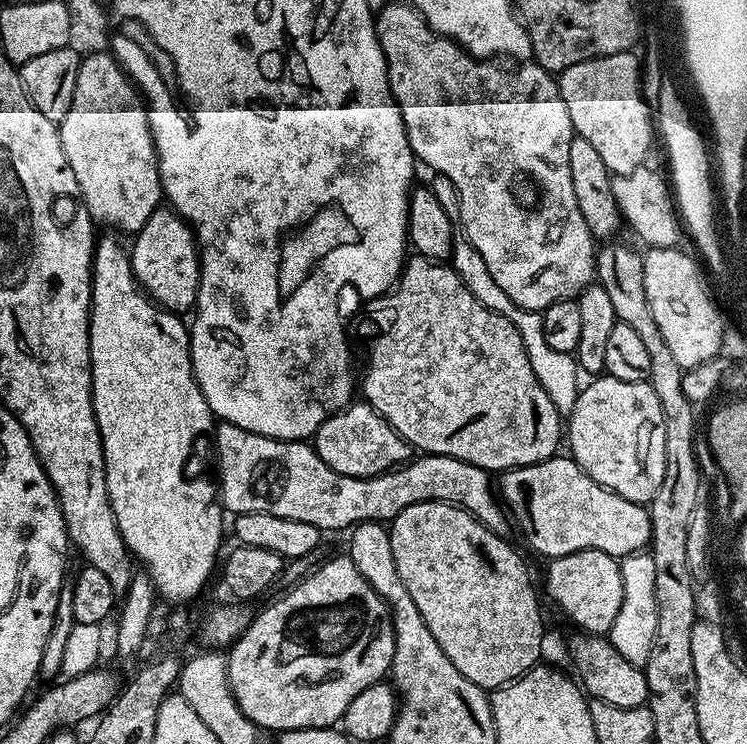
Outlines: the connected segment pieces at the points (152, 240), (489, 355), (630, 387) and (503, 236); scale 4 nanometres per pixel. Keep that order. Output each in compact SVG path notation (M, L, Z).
M161 206L146 218L146 226L135 233L133 240L136 241L130 244L132 273L147 296L169 312L191 313L200 289L200 249L196 246L191 224L171 207Z
M409 255L400 272L400 279L387 294L367 301L368 316L376 323L376 333L368 340L368 365L364 368L364 396L363 399L375 410L406 443L413 449L429 456L449 456L458 458L462 462L470 462L479 468L485 468L490 474L500 474L505 470L524 468L528 464L541 464L543 460L551 460L557 455L560 442L562 444L562 414L550 402L546 390L538 382L534 370L530 366L530 358L522 346L522 338L513 324L505 316L492 312L458 278L458 274L447 263L428 260L425 256Z
M607 374L593 380L581 389L568 413L569 453L603 488L628 501L651 503L665 478L666 428L658 396L648 381L630 383Z
M404 2L404 4L388 4L384 9L375 13L374 19L376 21L376 33L380 39L380 45L384 51L384 57L388 63L388 81L390 82L390 90L392 96L396 100L396 104L400 108L402 114L402 122L404 123L404 129L406 130L406 138L410 142L412 147L412 154L416 157L417 161L421 165L429 164L432 168L437 168L439 175L445 180L454 182L456 187L456 193L460 199L460 218L458 221L459 227L464 227L462 232L463 239L468 240L474 246L474 250L478 250L478 254L482 254L482 262L486 262L486 267L490 269L490 275L494 277L494 282L498 282L498 286L502 286L502 291L505 292L506 298L510 298L516 304L517 308L524 308L528 312L543 313L544 309L551 306L554 302L559 300L570 300L579 297L580 293L593 283L594 269L596 267L596 252L592 244L594 244L594 237L590 234L590 230L586 226L586 218L582 218L582 210L578 210L578 198L574 198L574 182L570 182L570 142L574 135L572 130L572 123L570 122L570 114L566 110L566 102L562 102L562 94L560 93L560 85L557 77L553 73L548 72L544 68L541 68L539 64L535 62L524 62L519 66L512 66L516 68L499 68L499 63L493 62L488 58L477 58L472 56L467 48L456 43L455 40L449 40L447 36L441 36L426 22L424 15L416 8L413 8L411 3Z

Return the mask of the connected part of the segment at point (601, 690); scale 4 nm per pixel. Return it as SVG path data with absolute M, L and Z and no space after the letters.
M577 631L568 640L568 656L576 667L575 675L583 691L591 699L601 699L618 707L642 707L648 702L648 683L643 671L632 664L612 645L611 640L600 634Z

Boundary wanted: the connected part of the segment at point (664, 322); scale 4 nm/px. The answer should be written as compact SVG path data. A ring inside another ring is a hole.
M649 247L647 251L643 253L646 298L650 314L654 314L658 330L662 330L662 338L666 338L666 346L670 346L670 354L674 354L685 370L717 359L721 355L726 333L717 303L710 300L710 294L706 294L708 280L696 265L697 257L687 256L680 252L679 247Z

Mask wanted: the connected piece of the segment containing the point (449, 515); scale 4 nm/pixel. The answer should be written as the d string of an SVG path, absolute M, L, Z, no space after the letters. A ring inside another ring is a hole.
M437 500L406 506L402 514L391 520L389 532L393 547L394 566L410 590L410 598L418 605L434 642L442 646L442 654L458 666L470 682L485 690L504 687L525 676L537 667L540 647L544 644L544 616L540 613L540 600L532 585L532 576L524 560L504 541L503 535L491 532L465 508L443 504Z

